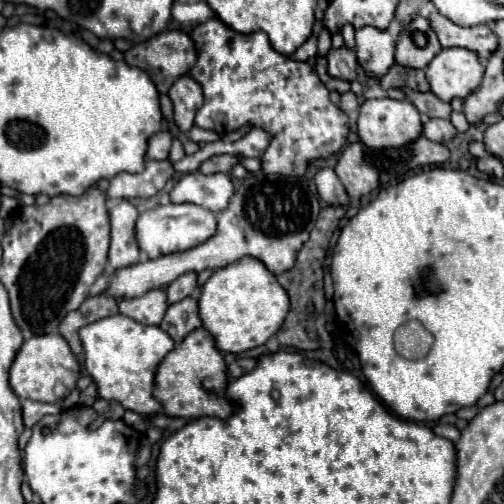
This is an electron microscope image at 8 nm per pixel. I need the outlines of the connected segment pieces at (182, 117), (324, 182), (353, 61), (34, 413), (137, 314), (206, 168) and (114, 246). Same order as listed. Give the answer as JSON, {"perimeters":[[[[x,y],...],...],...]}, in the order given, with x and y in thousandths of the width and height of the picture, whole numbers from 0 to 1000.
{"perimeters":[[[[359,151],[335,179],[335,194],[343,198],[347,214],[347,242],[359,262],[375,262],[383,250],[387,226],[403,206],[403,179],[391,159],[379,151]]],[[[661,333],[633,337],[625,345],[625,365],[629,365],[629,381],[633,381],[637,397],[645,397],[649,405],[657,405],[657,409],[692,409],[696,405],[696,389],[681,373],[681,365],[669,353]]],[[[677,91],[677,95],[657,95],[653,99],[653,151],[657,155],[677,155],[677,159],[704,159],[708,155],[708,107],[704,95]]],[[[46,794],[46,841],[62,849],[73,841],[89,821],[117,821],[121,810],[113,802],[89,802],[89,798],[65,798],[65,794]]],[[[296,575],[280,591],[236,595],[236,619],[272,635],[276,643],[319,643],[331,619],[331,587],[327,575]]],[[[438,306],[438,310],[423,310],[415,317],[407,317],[395,329],[399,345],[427,345],[427,341],[454,341],[466,325],[470,325],[470,310],[454,310],[454,306]]],[[[240,397],[216,417],[220,429],[220,492],[216,492],[216,524],[224,532],[260,528],[280,516],[280,500],[268,476],[268,440],[272,413],[256,397]]]]}

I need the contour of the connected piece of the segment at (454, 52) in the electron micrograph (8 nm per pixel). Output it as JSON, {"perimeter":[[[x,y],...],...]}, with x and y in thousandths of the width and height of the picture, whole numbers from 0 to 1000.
{"perimeter":[[[883,95],[847,131],[855,183],[875,198],[927,194],[950,175],[962,127],[950,107],[927,95]]]}

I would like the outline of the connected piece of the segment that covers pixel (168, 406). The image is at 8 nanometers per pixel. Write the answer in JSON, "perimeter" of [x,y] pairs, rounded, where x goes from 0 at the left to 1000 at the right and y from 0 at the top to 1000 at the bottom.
{"perimeter":[[[391,651],[312,726],[304,790],[319,802],[319,821],[339,829],[450,829],[466,810],[446,794],[446,762],[450,746],[438,698],[427,690],[423,667],[407,651]]]}

